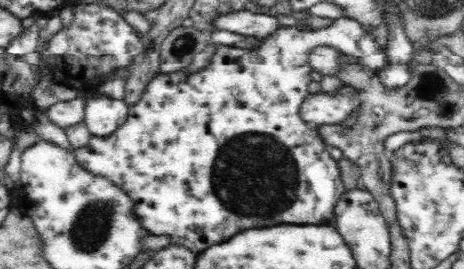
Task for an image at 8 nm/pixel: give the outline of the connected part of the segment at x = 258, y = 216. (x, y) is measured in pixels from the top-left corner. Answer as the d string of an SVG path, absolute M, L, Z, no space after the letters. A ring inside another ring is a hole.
M345 16L334 20L333 24L324 28L297 28L285 27L279 30L273 37L267 38L262 44L252 50L235 48L235 46L217 45L209 66L205 70L187 76L175 71L167 74L157 74L149 82L147 90L143 92L143 98L138 104L129 108L127 120L106 137L91 135L89 142L81 148L74 149L75 157L79 163L95 173L106 174L113 181L118 182L131 194L137 205L137 214L142 218L143 225L151 234L171 234L171 242L183 243L194 253L203 250L207 242L215 242L227 234L235 234L239 230L251 228L251 226L275 226L275 224L330 224L334 206L339 200L339 195L345 190L343 178L339 173L339 161L329 154L331 146L323 141L322 134L315 126L300 118L300 107L309 94L309 84L313 80L315 70L309 64L310 55L320 47L330 47L345 53L347 58L356 60L360 66L365 66L371 71L378 71L389 64L386 46L382 46L373 32L369 31L359 21Z

